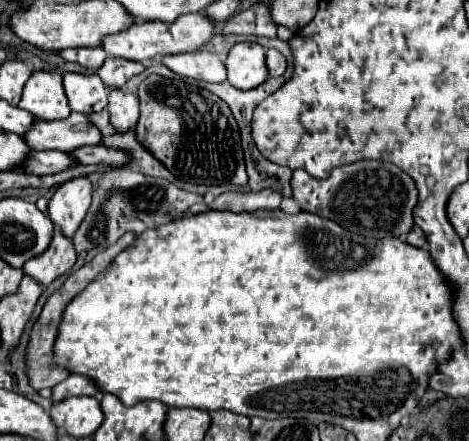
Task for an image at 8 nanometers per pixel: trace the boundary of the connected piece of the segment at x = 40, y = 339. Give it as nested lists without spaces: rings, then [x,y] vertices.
[[[127,232],[125,236],[121,236],[119,238],[119,242],[115,242],[113,246],[109,246],[107,250],[103,250],[103,252],[99,252],[91,262],[87,262],[85,266],[81,266],[77,272],[73,272],[65,282],[63,282],[63,286],[57,290],[57,292],[53,292],[51,296],[49,296],[49,300],[45,302],[45,306],[43,306],[43,312],[41,312],[41,316],[37,318],[37,322],[33,324],[33,330],[31,330],[31,338],[29,338],[29,344],[27,344],[27,356],[25,356],[25,364],[27,364],[27,376],[29,376],[29,382],[31,382],[31,388],[33,390],[41,390],[41,388],[53,388],[55,384],[59,384],[59,382],[63,382],[67,376],[69,376],[69,372],[67,370],[63,370],[63,368],[57,368],[57,366],[53,366],[53,342],[55,342],[55,336],[57,336],[57,326],[59,326],[59,322],[61,322],[61,316],[63,316],[63,310],[65,310],[65,306],[99,274],[99,272],[103,272],[111,262],[113,262],[113,258],[123,250],[123,248],[127,248],[131,242],[135,240],[135,234],[131,234],[131,232]]]

